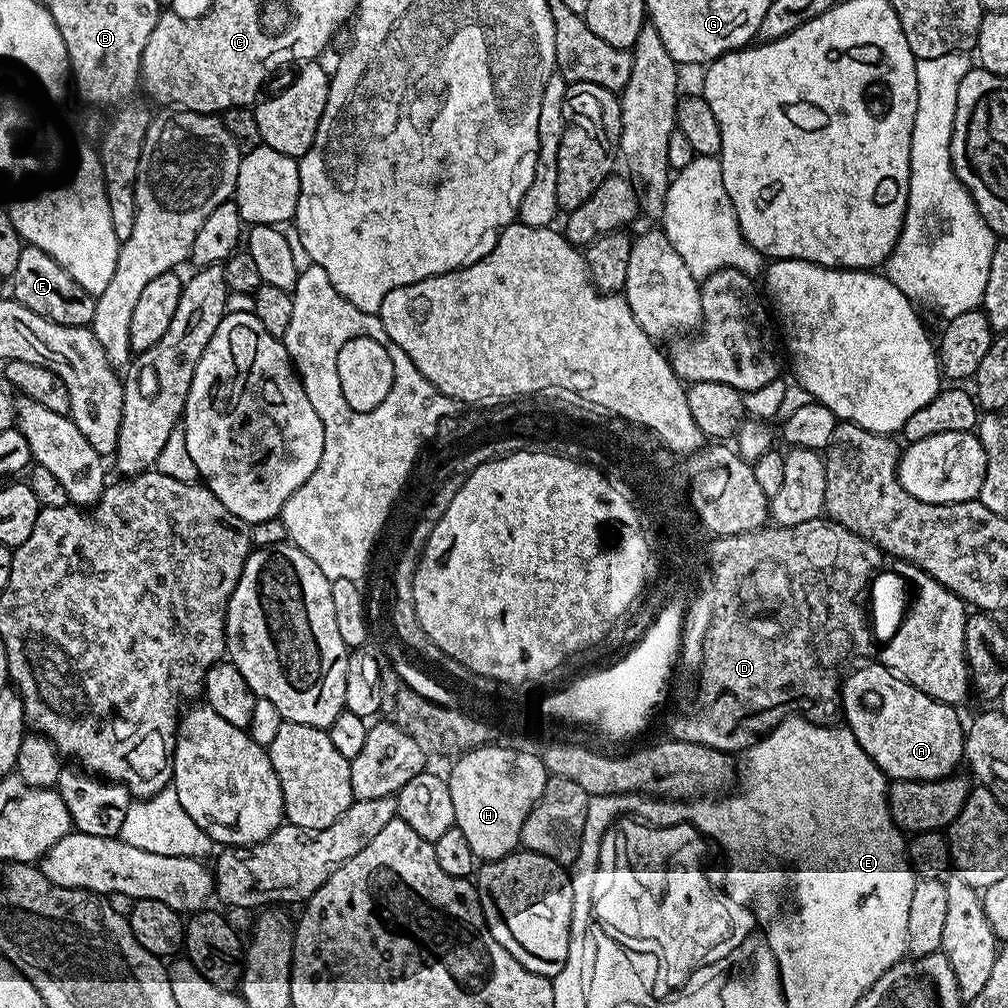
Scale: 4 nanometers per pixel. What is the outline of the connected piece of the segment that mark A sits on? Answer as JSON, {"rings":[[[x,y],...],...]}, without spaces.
{"rings":[[[879,662],[868,664],[857,672],[843,677],[840,689],[840,706],[843,723],[854,734],[858,746],[893,781],[898,780],[943,780],[961,767],[964,760],[965,725],[960,725],[960,716],[955,707],[941,700],[930,698],[913,684],[908,684],[900,676]]]}

